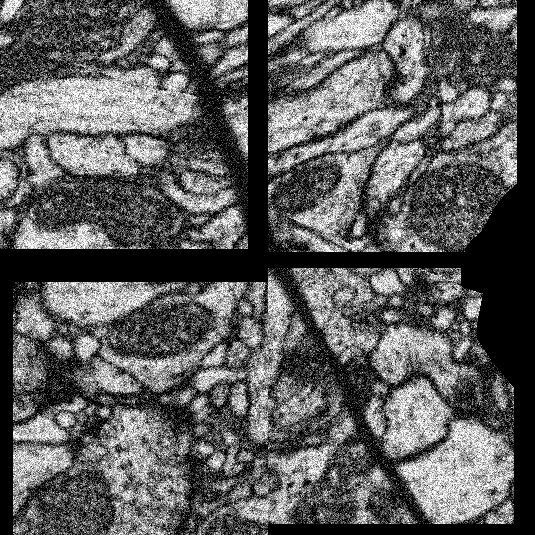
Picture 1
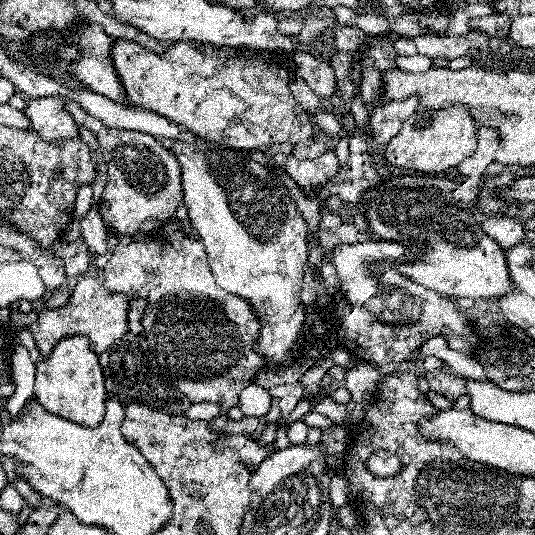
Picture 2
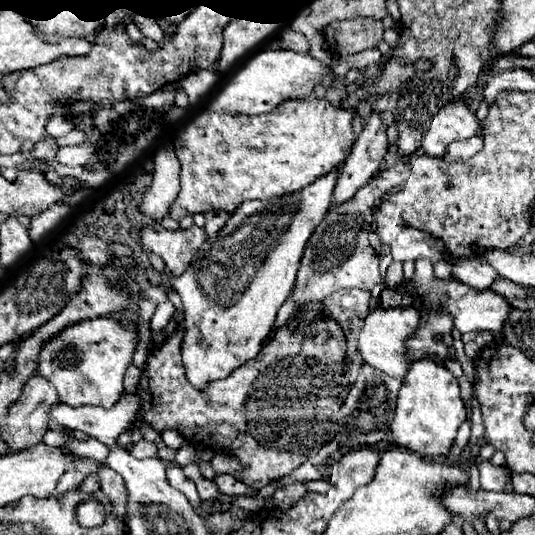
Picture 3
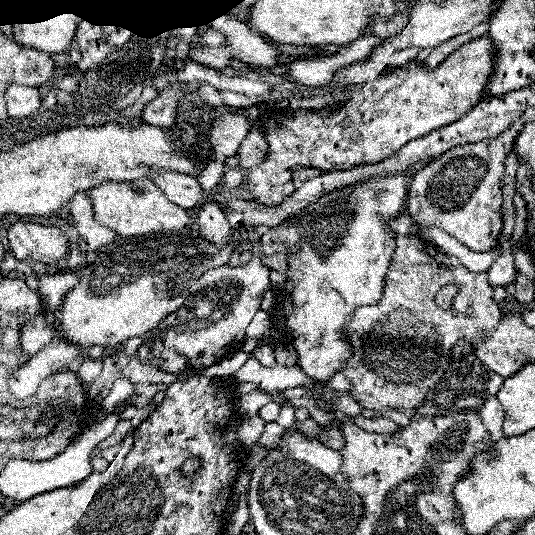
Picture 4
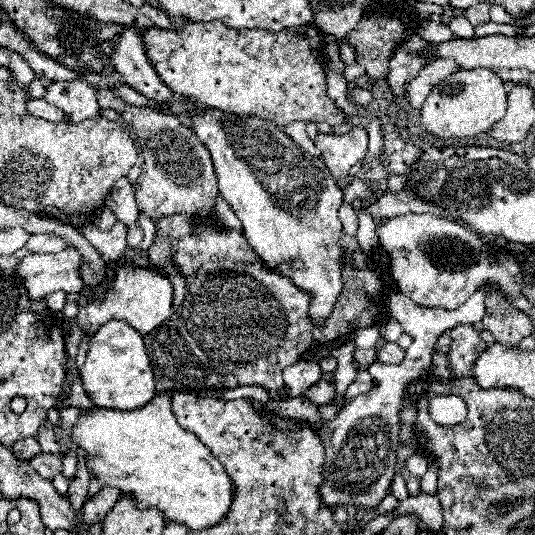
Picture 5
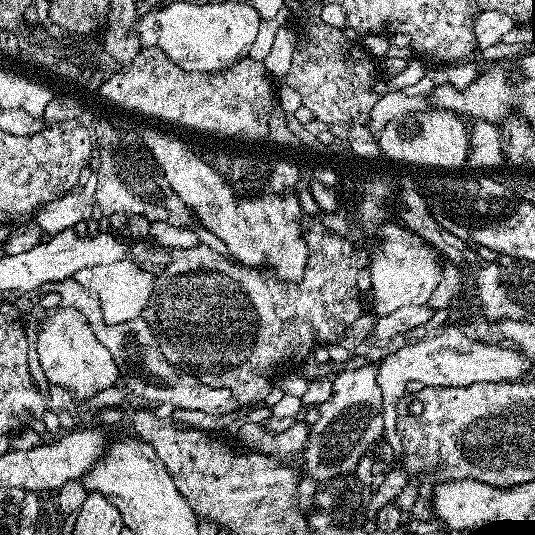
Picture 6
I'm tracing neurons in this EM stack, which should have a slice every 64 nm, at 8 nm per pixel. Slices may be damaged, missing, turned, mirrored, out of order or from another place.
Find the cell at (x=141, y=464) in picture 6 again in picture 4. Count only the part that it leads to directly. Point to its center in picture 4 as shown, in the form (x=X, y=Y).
(x=521, y=475)

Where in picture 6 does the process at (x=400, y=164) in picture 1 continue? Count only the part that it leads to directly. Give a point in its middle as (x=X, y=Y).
(x=9, y=87)

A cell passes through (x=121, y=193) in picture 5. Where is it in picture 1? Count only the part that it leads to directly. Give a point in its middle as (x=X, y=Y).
(x=387, y=283)

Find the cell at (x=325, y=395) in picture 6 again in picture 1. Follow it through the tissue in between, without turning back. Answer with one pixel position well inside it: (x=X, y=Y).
(x=231, y=468)

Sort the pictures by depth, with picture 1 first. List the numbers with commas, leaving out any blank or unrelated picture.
1, 4, 2, 5, 3, 6

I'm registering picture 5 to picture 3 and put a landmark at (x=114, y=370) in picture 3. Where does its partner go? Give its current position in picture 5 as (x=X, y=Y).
(x=412, y=270)

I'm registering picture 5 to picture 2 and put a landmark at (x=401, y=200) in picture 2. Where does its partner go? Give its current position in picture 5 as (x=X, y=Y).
(x=433, y=168)

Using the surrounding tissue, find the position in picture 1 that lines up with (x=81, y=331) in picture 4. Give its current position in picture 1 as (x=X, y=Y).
(x=48, y=308)

